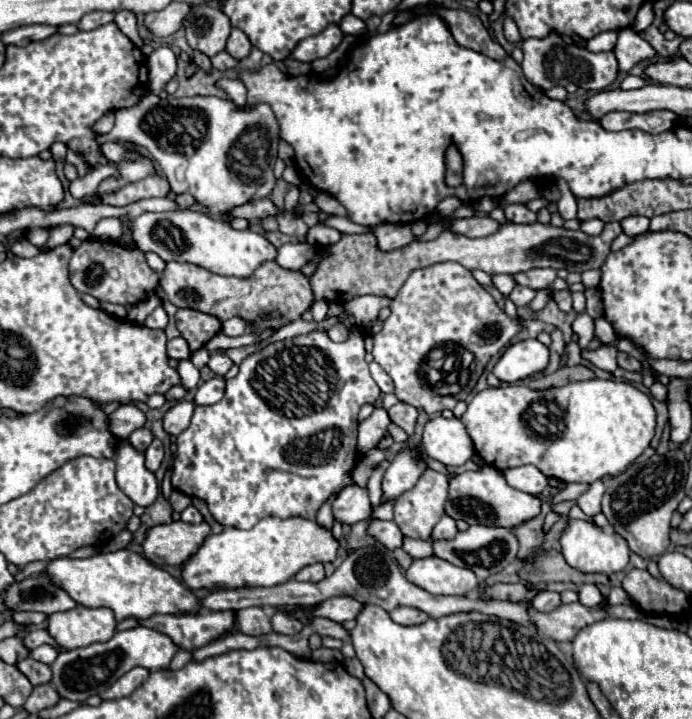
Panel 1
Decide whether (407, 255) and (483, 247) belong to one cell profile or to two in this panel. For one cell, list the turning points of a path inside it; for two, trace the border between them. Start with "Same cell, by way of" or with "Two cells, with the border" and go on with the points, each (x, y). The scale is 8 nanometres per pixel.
Same cell, by way of (446, 252)

